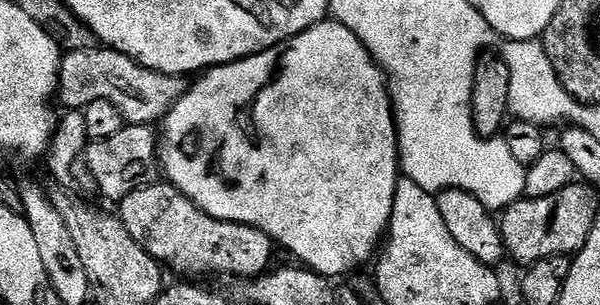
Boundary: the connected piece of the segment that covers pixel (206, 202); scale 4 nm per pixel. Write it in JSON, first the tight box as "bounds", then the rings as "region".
{"bounds":[158,21,402,275],"region":[[[325,21],[306,29],[301,35],[295,35],[279,47],[271,47],[257,55],[205,70],[197,79],[200,80],[185,90],[182,98],[162,120],[164,132],[161,130],[158,136],[163,178],[178,188],[186,198],[192,199],[210,217],[231,223],[245,223],[266,232],[277,248],[285,247],[296,258],[293,260],[299,261],[317,275],[348,275],[359,263],[366,262],[372,255],[371,250],[376,245],[378,247],[380,240],[385,238],[388,223],[392,219],[396,183],[402,177],[402,172],[396,140],[396,116],[392,114],[388,80],[362,41],[358,41],[358,37],[354,37],[346,25]]]}

